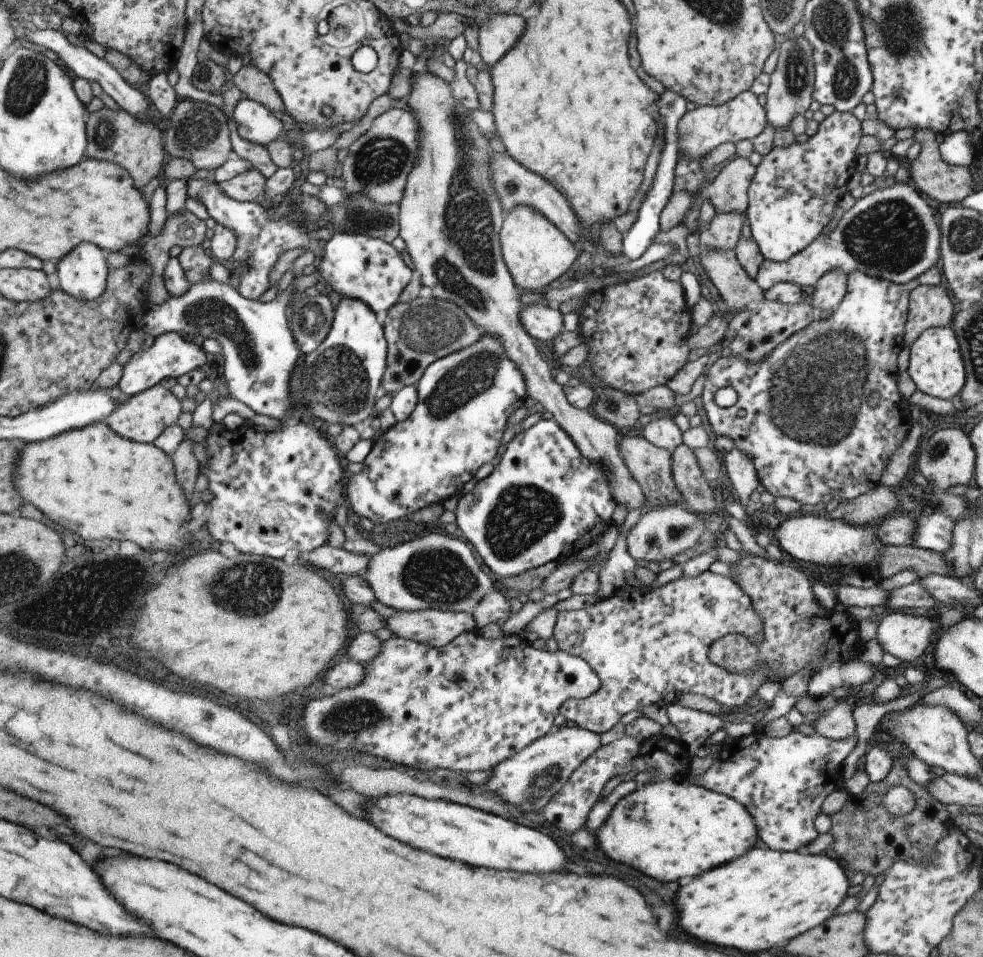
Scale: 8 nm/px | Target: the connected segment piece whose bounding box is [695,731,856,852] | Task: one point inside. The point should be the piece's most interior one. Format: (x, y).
(781, 782)

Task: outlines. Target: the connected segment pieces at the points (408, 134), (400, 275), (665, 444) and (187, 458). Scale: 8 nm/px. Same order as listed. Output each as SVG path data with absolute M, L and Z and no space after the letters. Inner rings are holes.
M394 107L385 110L371 121L364 134L347 147L347 156L338 174L343 180L343 192L365 195L381 204L398 204L406 176L416 157L417 143L418 127L410 110Z
M333 233L323 249L318 272L324 282L339 296L361 299L374 313L387 312L397 303L403 288L415 276L390 244L363 233Z
M645 419L641 422L638 433L653 446L669 453L682 444L681 432L671 419Z
M181 441L170 456L175 482L184 494L194 492L193 485L198 476L198 462L191 452L191 441Z

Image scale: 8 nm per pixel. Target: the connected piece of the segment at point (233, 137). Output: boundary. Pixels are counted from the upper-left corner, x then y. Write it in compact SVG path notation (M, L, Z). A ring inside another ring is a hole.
M233 120L228 124L228 129L232 155L250 163L250 166L257 169L265 178L271 176L278 169L278 166L269 158L268 150L264 146L239 138Z

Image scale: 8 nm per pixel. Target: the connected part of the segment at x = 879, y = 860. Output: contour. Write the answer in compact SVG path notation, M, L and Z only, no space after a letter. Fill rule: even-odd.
M898 762L893 763L893 766L889 769L887 776L885 776L885 778L883 780L880 780L879 782L876 782L876 783L869 782L865 786L865 788L862 790L862 792L859 793L857 796L853 796L853 795L848 794L848 797L846 798L846 801L843 803L840 810L830 816L830 826L829 826L827 833L831 834L831 838L833 838L833 842L830 844L830 846L827 850L827 853L829 855L831 855L832 857L834 857L837 861L841 862L842 864L847 864L847 866L849 866L849 868L851 868L851 870L861 872L861 874L864 874L865 877L869 876L869 877L873 877L873 879L875 876L879 876L879 874L881 874L881 872L884 873L892 864L895 864L898 861L908 862L910 865L914 865L914 866L919 865L919 866L931 867L931 866L933 866L933 864L931 864L931 862L933 862L933 858L935 858L934 845L936 845L938 843L938 841L940 841L942 839L942 837L945 837L947 832L949 832L950 829L948 829L946 827L947 822L949 820L950 819L949 819L947 810L945 809L945 804L943 804L943 802L940 803L938 800L935 800L935 798L933 798L921 785L918 785L908 775L908 772L906 771L906 769L904 767L901 767L898 764ZM892 786L904 786L905 788L907 788L907 790L909 790L909 792L911 794L913 794L913 796L915 798L915 808L912 809L907 814L901 815L901 816L894 816L894 815L888 813L884 809L884 807L883 807L883 811L880 812L878 808L879 808L879 806L881 806L881 799L883 798L884 794L887 793L888 790Z

